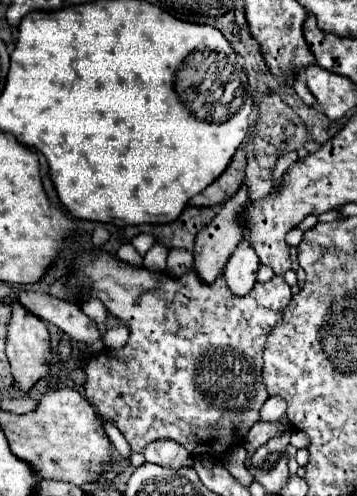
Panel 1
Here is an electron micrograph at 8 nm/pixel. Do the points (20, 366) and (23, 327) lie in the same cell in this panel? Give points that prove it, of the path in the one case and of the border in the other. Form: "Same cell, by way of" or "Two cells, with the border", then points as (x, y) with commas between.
Same cell, by way of (31, 345)

